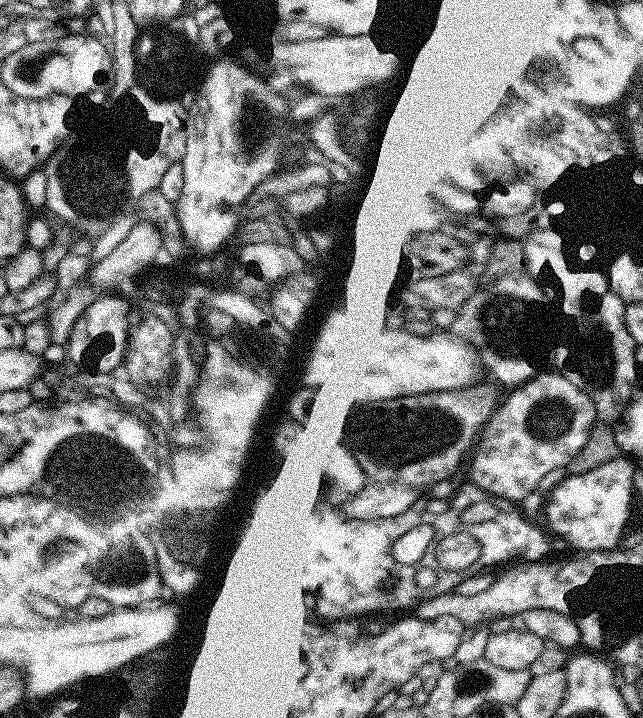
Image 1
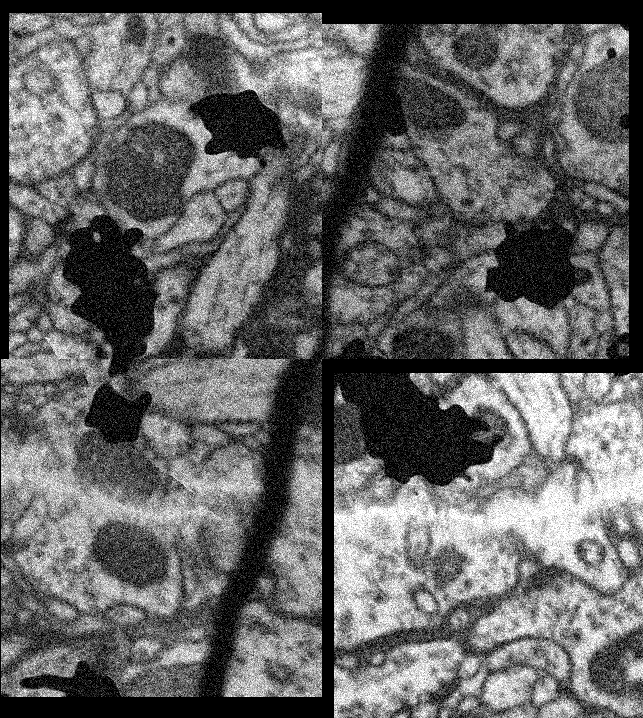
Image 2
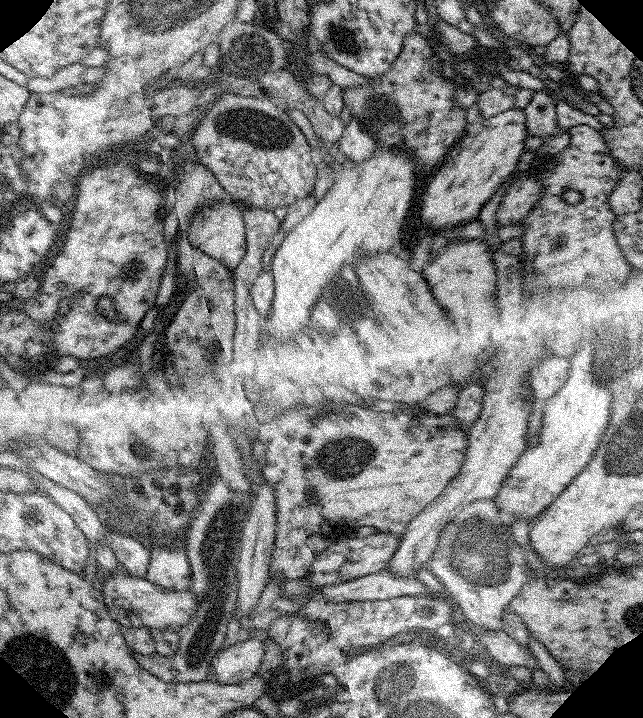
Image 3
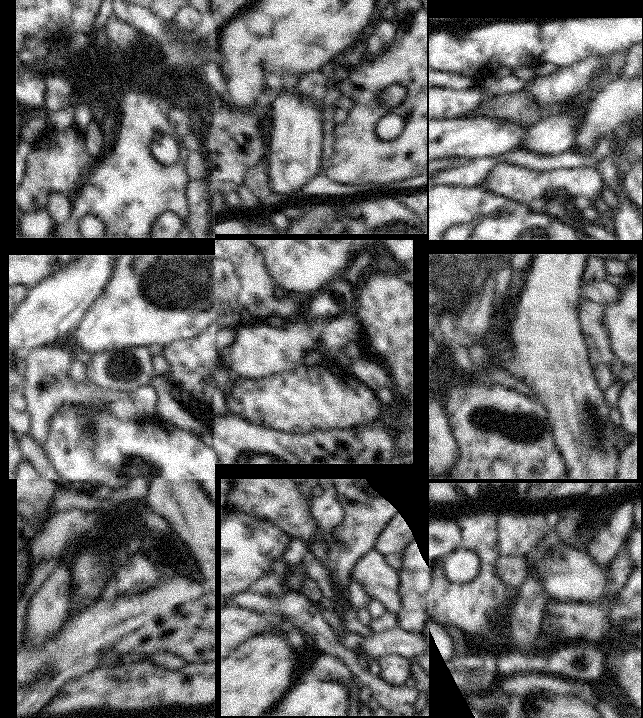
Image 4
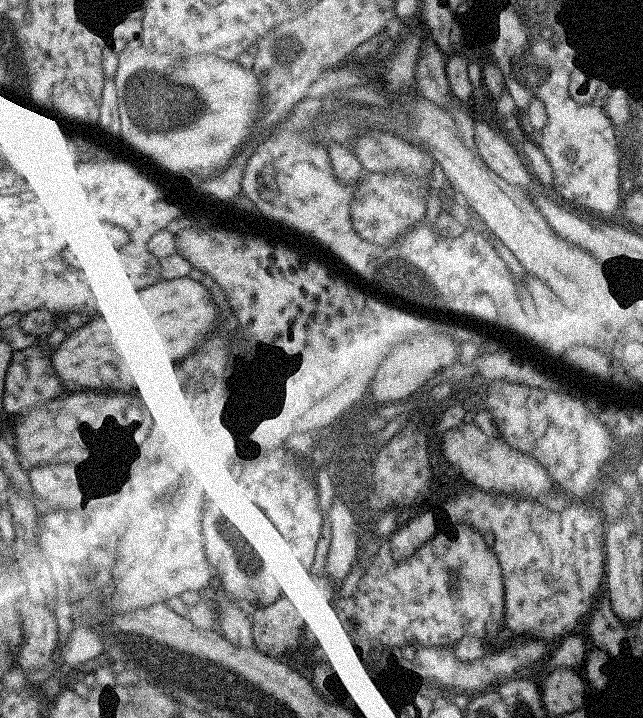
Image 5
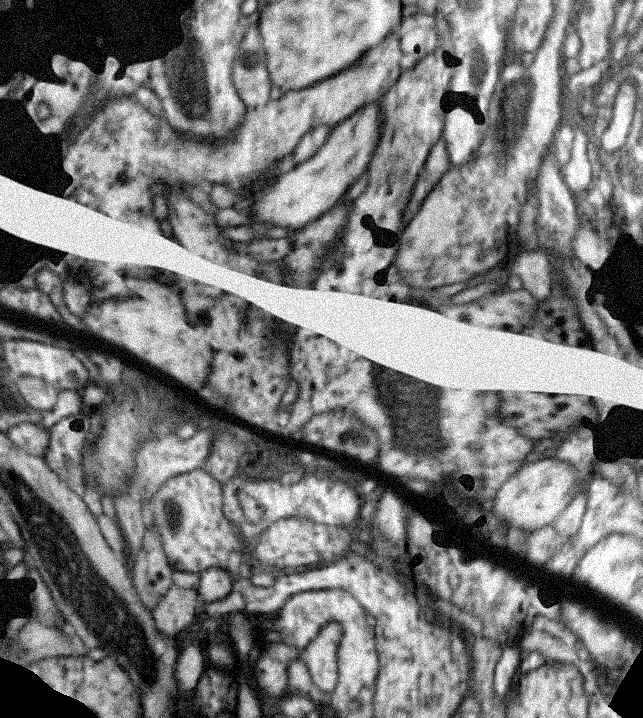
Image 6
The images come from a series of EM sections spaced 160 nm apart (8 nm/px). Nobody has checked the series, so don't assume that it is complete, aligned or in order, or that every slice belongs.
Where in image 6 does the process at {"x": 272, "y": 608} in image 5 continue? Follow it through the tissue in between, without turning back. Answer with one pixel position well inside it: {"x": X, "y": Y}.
{"x": 174, "y": 615}

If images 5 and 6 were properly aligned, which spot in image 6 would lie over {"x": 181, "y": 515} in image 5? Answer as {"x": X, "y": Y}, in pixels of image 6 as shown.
{"x": 133, "y": 455}

